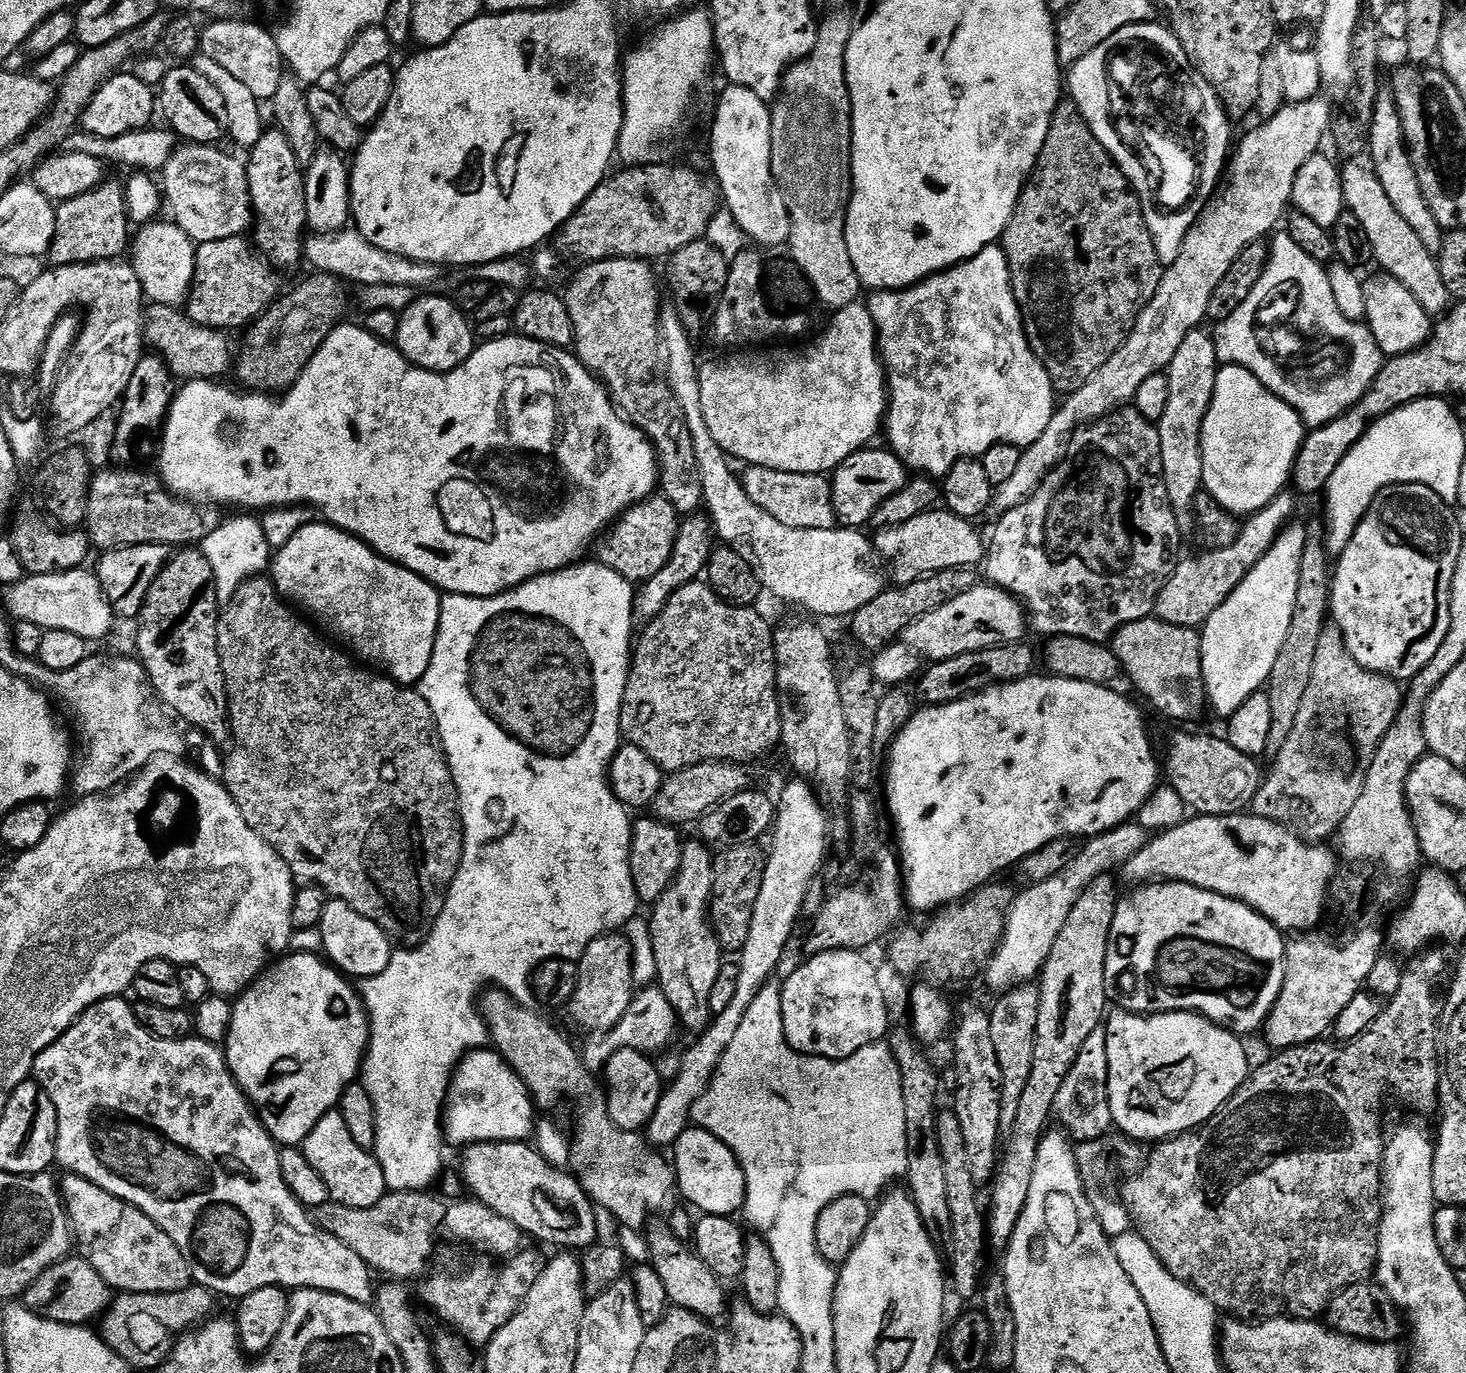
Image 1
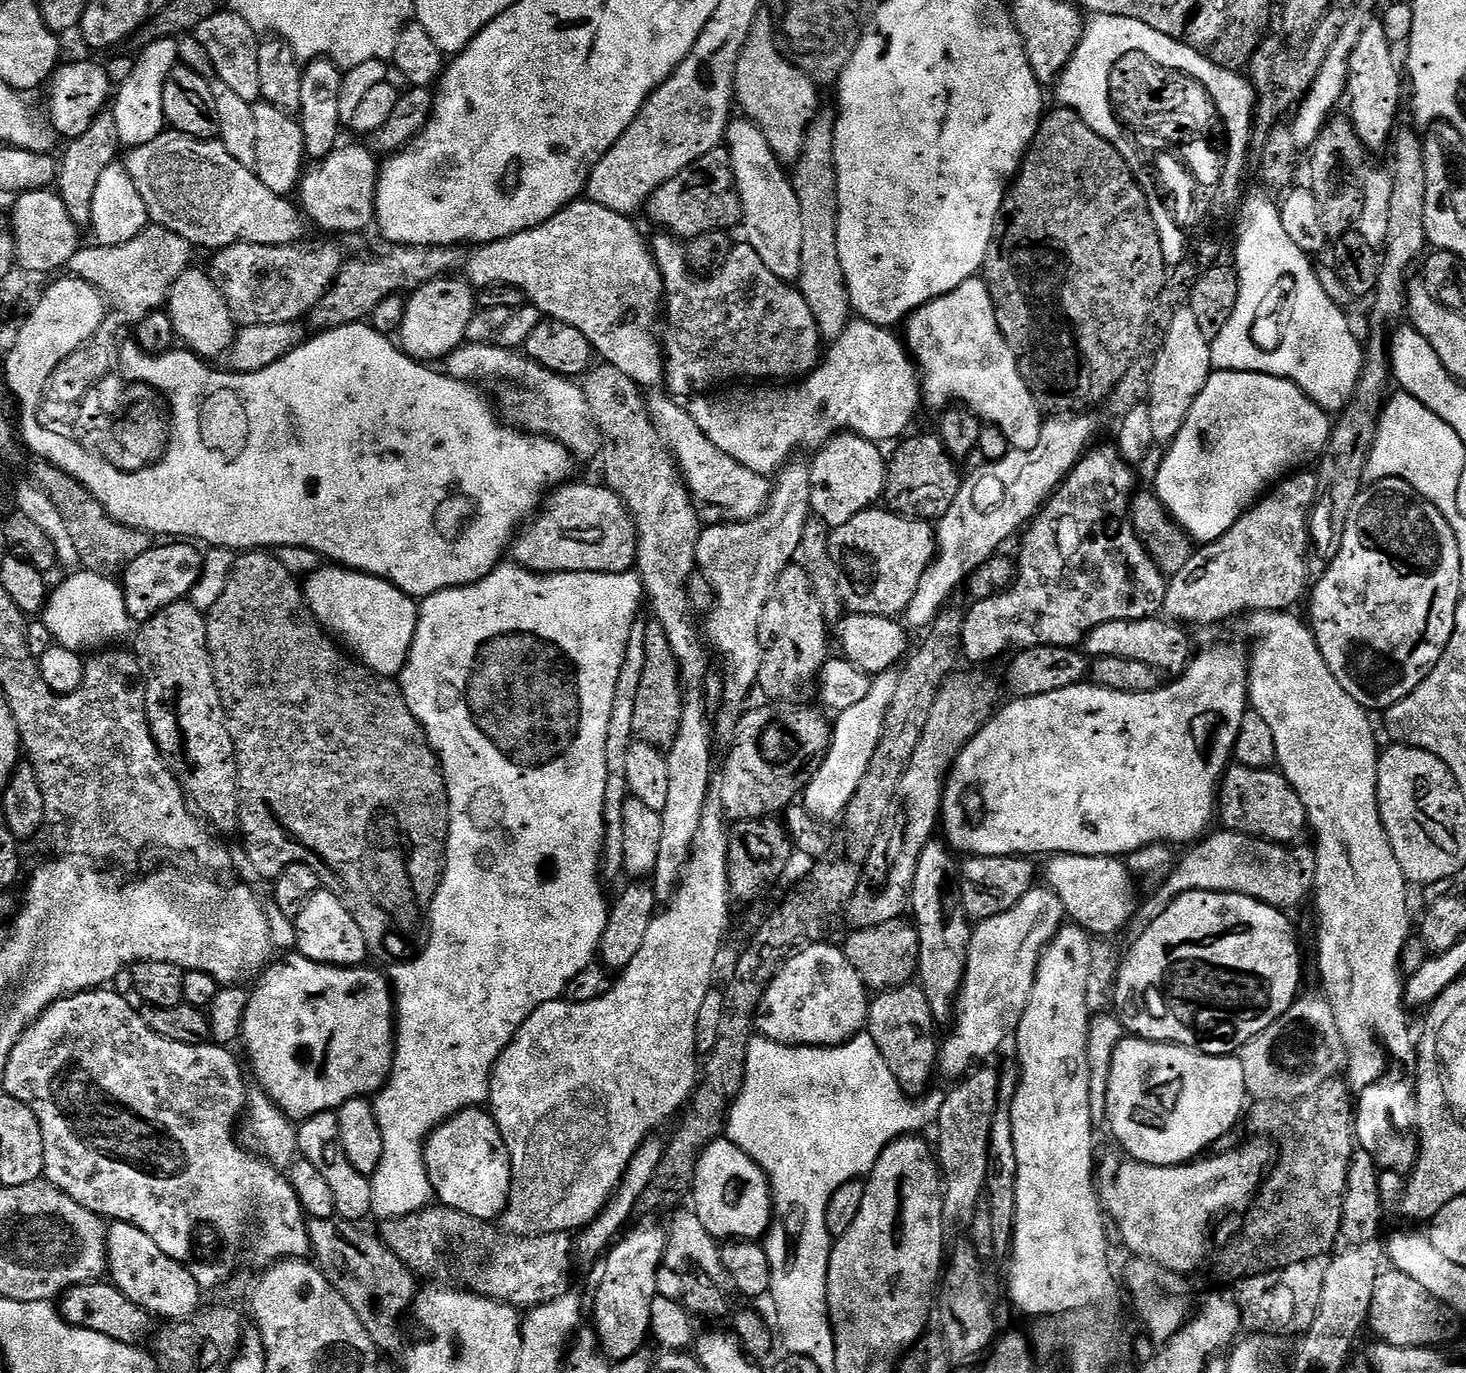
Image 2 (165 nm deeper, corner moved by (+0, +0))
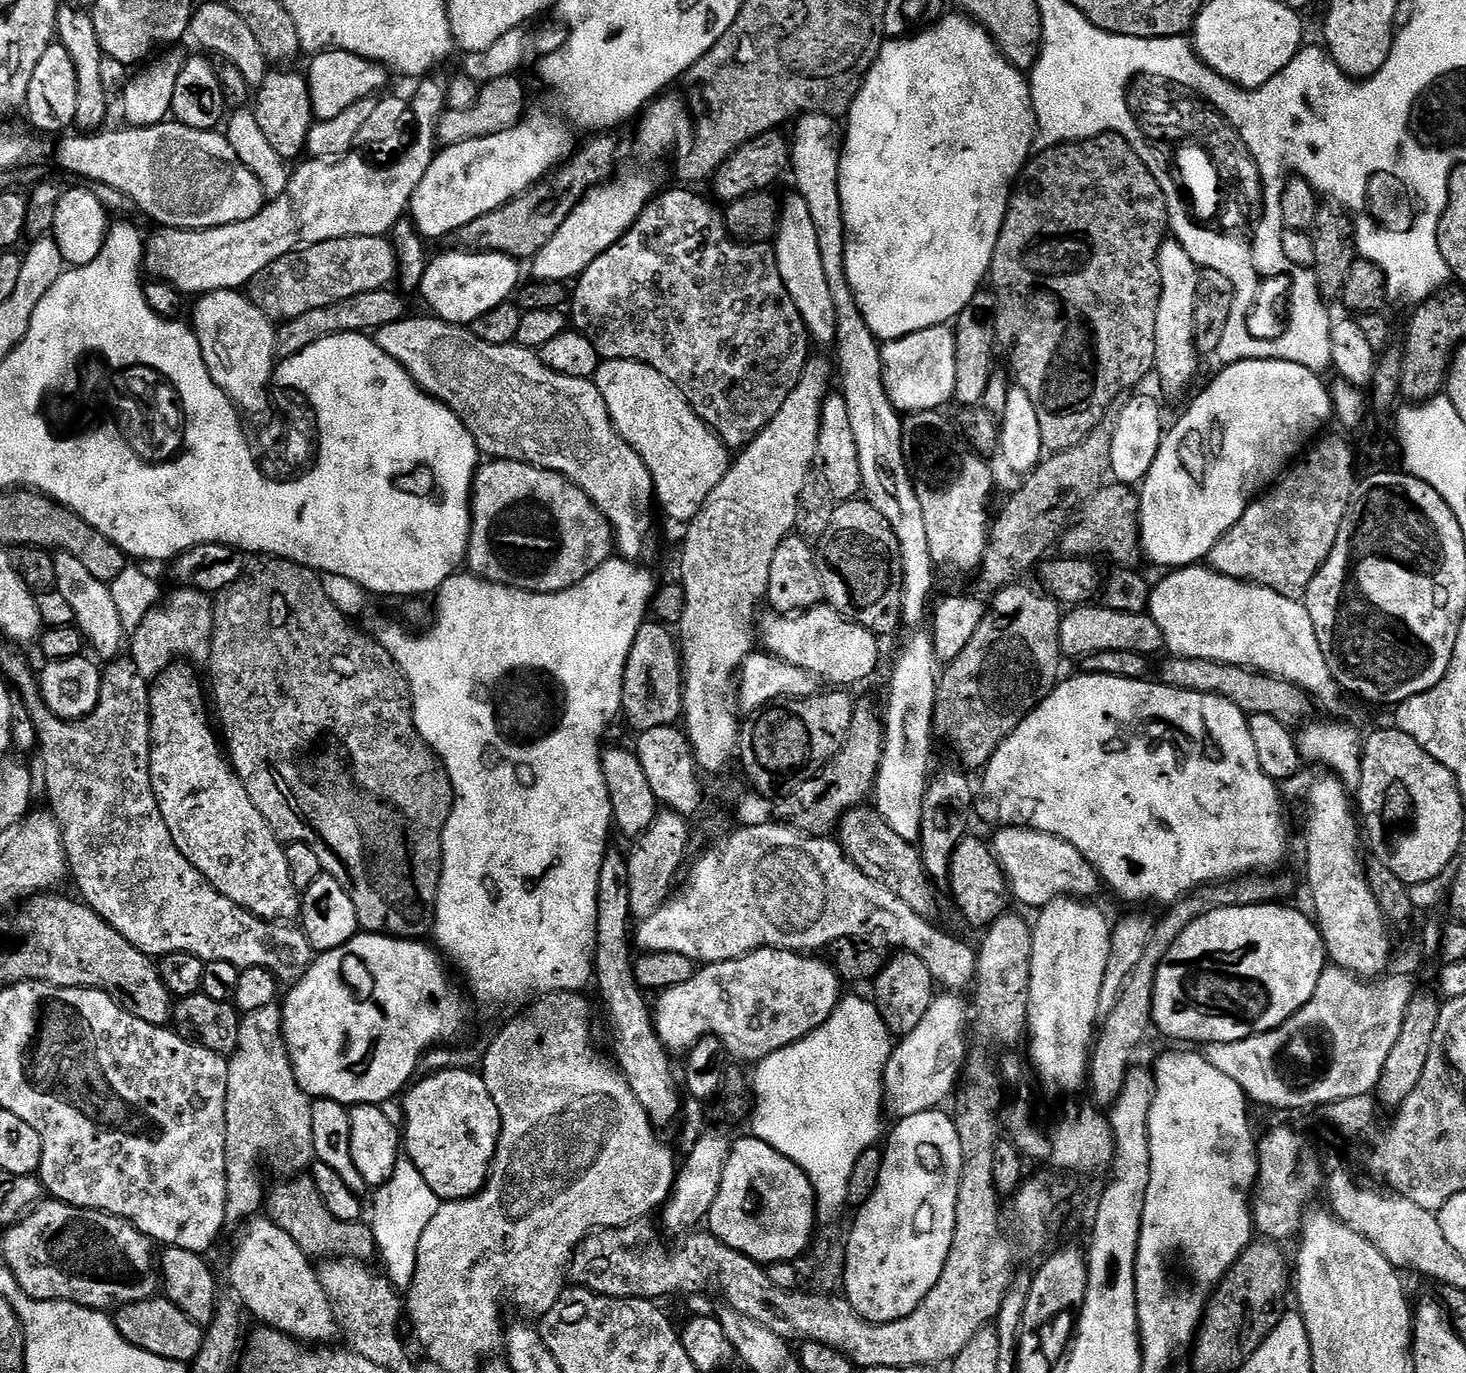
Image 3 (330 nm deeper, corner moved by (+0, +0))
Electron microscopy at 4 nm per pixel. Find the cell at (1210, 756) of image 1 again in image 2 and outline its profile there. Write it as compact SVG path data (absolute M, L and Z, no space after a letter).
M1239 762L1229 765L1218 786L1218 818L1229 831L1270 838L1276 844L1293 843L1307 827L1305 804L1284 774L1274 768L1247 767Z

